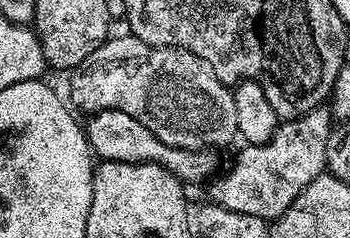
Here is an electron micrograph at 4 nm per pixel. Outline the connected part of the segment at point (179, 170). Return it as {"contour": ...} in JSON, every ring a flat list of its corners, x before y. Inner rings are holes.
{"contour":[[105,109,93,114,89,118,90,126,85,126,86,140,89,141,91,150,102,161,140,161,163,165,171,173,177,175,183,182,198,181,213,171,214,165,210,162,211,154,206,151,191,151,189,149,174,149,171,145,164,144,144,123,132,119,124,111]]}

